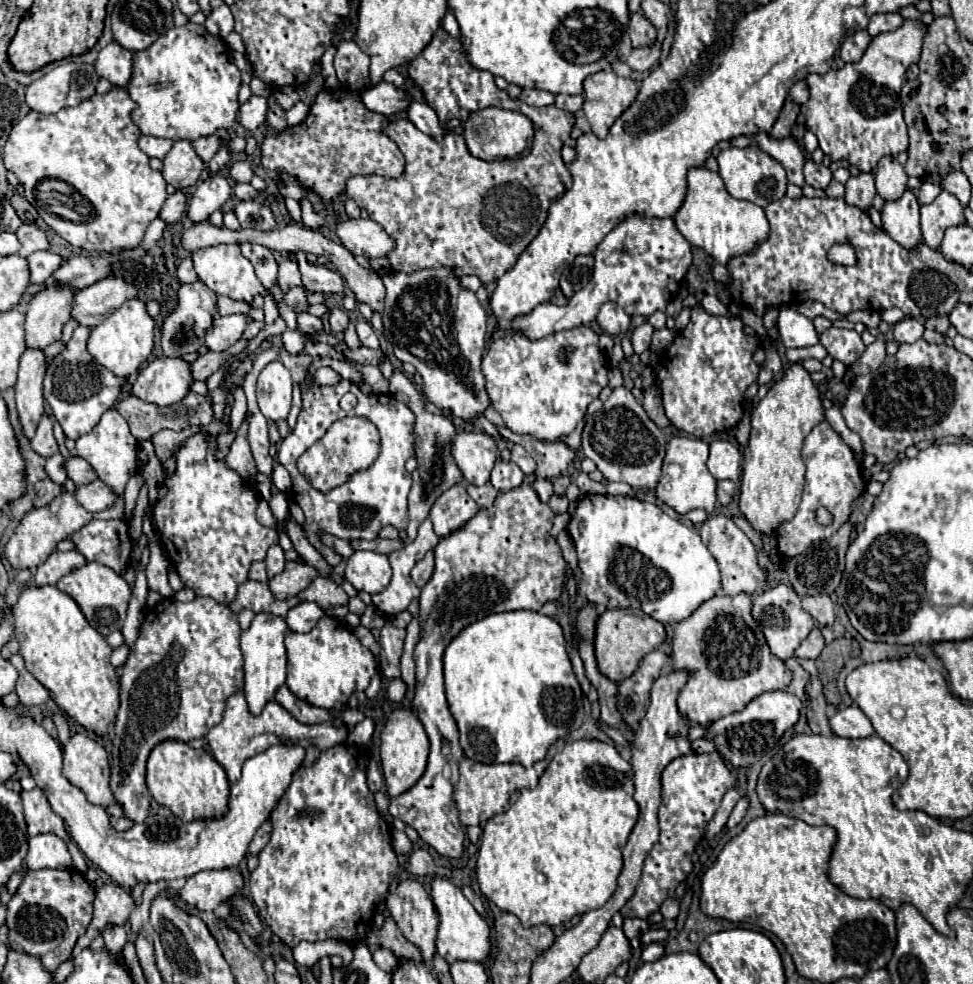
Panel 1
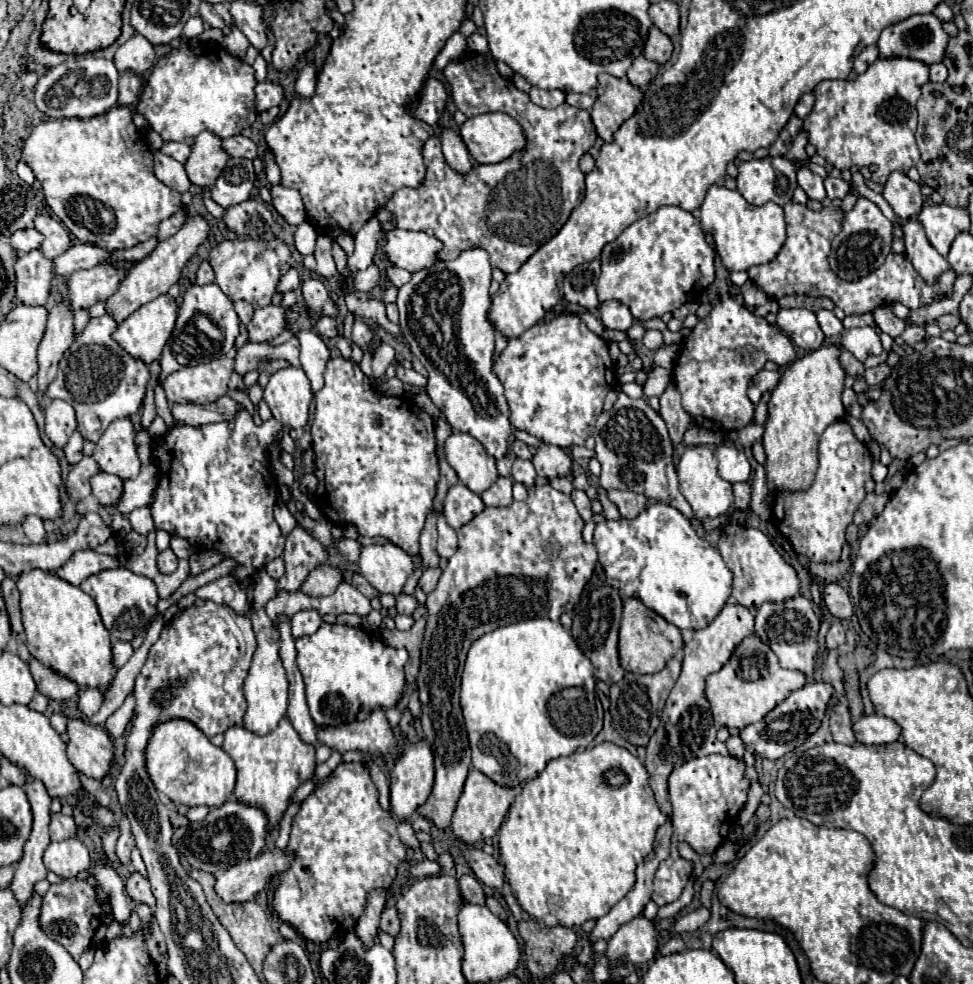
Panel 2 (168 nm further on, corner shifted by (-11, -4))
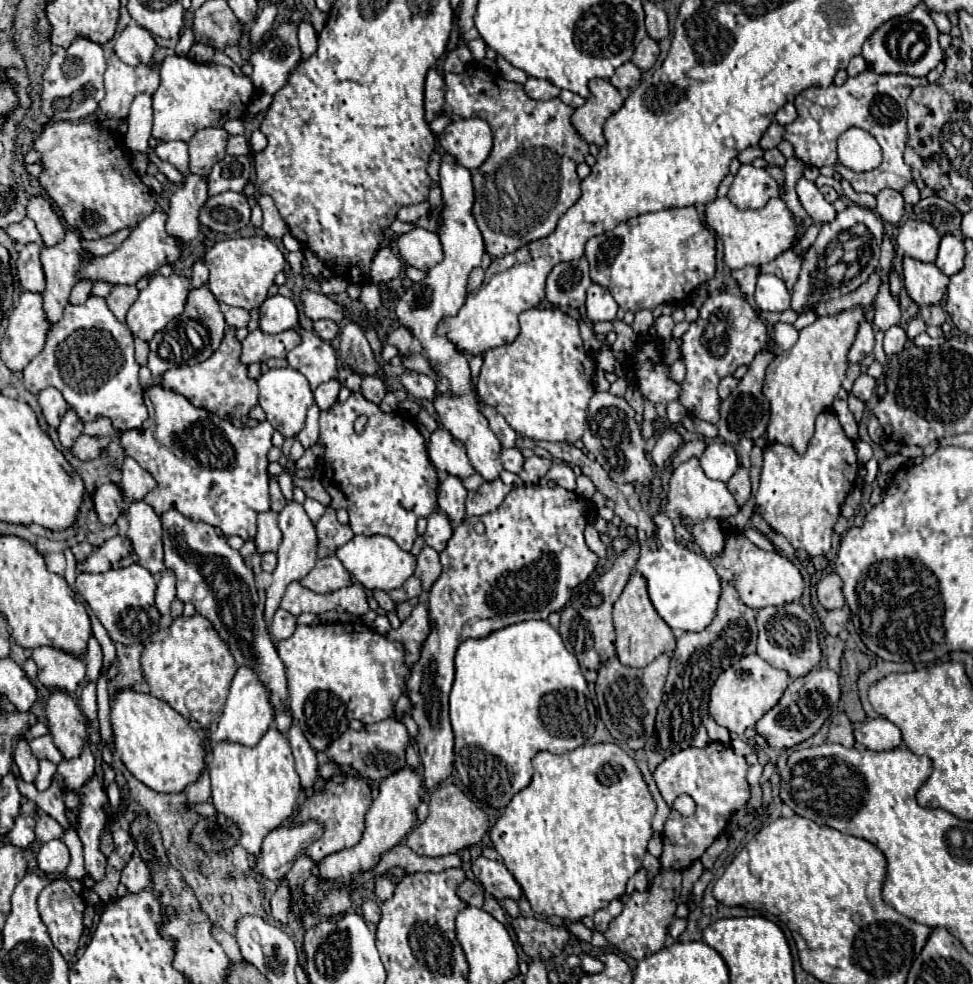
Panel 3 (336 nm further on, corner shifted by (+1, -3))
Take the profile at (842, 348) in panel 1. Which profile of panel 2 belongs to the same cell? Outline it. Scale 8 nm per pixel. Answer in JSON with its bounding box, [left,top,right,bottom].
[840,326,882,362]

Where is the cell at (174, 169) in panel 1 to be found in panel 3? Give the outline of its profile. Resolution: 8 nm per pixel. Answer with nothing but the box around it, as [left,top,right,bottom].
[188,127,228,175]

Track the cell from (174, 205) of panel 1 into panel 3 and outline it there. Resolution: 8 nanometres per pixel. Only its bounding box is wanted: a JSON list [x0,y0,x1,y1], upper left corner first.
[80,211,184,285]

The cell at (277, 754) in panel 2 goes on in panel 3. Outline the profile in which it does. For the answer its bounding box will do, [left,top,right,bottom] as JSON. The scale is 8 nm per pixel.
[208,727,300,855]

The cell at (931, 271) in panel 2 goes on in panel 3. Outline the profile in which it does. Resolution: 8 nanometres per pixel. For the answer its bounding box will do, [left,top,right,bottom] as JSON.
[902,257,948,305]

